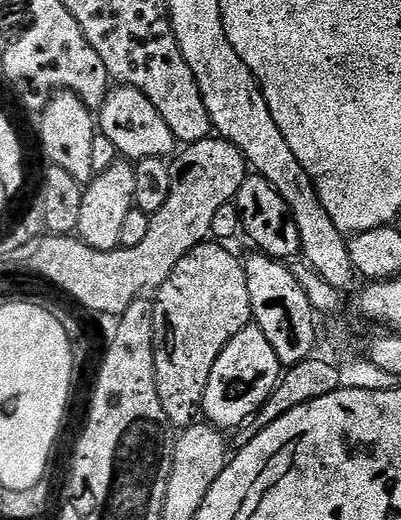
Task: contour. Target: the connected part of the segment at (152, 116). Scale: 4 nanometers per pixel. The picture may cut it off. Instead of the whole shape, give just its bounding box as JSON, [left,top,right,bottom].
[97,84,177,161]

